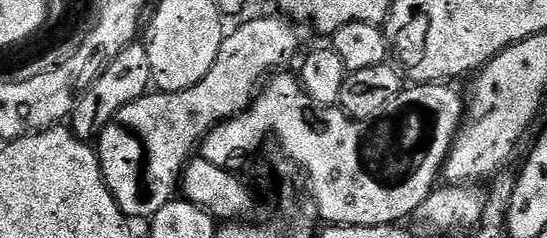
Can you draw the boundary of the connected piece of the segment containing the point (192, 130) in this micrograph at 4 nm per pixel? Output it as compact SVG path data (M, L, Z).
M284 17L253 18L242 24L238 30L230 29L225 35L216 64L203 76L199 84L189 90L179 92L150 92L139 100L127 104L115 116L107 128L103 128L100 138L96 139L95 149L101 165L101 175L111 192L111 196L119 204L119 208L130 220L145 218L151 220L168 202L178 197L181 176L186 166L198 153L201 141L213 131L218 122L235 118L253 105L254 98L262 89L263 83L271 72L280 71L297 54L301 46L301 38L297 35L298 27Z

